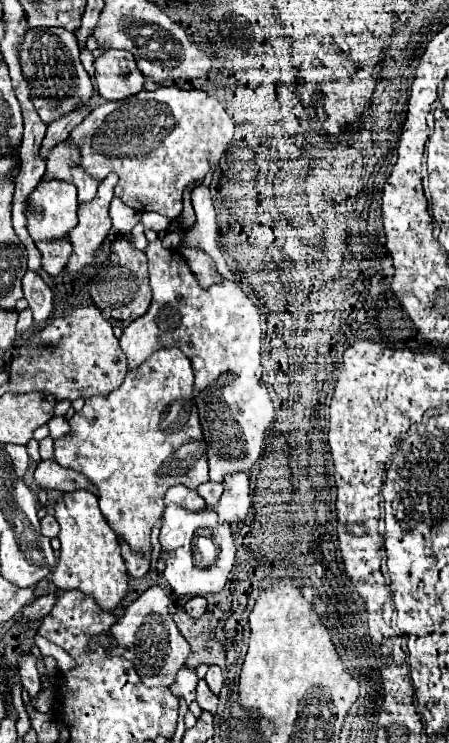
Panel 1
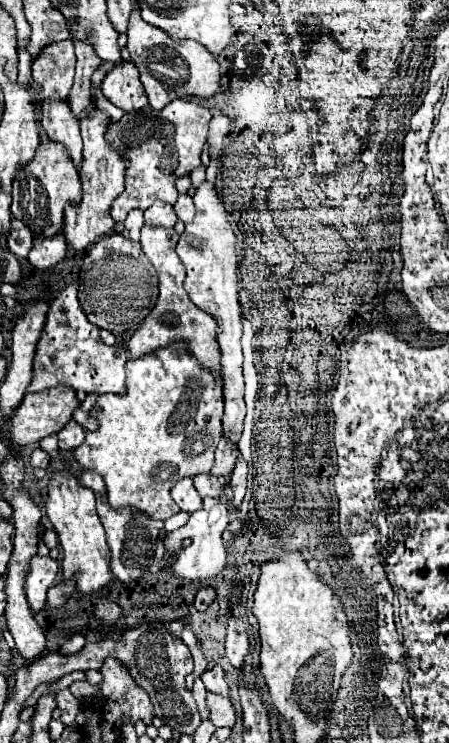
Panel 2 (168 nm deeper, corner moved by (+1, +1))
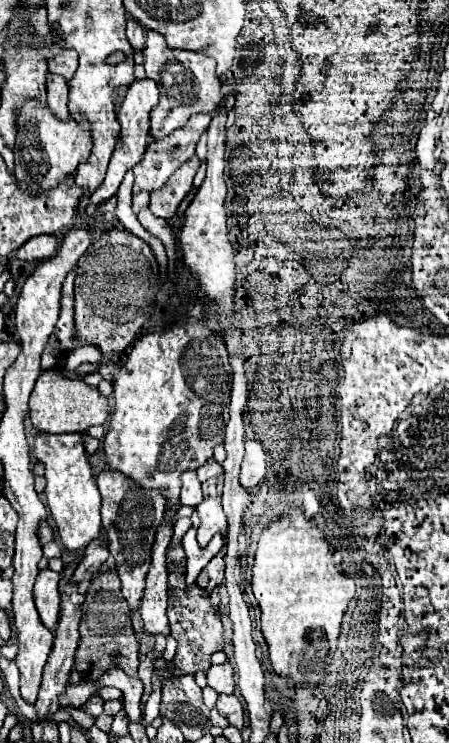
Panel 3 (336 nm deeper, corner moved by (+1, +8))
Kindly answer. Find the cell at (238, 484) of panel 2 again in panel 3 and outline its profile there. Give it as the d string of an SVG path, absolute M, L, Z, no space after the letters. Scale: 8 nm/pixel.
M245 442L245 458L239 478L243 488L253 488L265 478L266 458L261 442Z

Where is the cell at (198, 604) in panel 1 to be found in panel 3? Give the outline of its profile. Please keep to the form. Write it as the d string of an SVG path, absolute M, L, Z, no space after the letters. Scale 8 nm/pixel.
M219 552L197 576L197 584L207 590L213 592L221 582L223 582L223 572L225 572L225 562L223 562L223 552Z

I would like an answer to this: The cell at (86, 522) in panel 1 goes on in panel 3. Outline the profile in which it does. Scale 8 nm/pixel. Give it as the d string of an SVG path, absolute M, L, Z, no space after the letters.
M41 432L35 438L35 458L45 466L47 478L47 506L57 524L59 538L63 546L71 552L83 550L91 540L101 538L101 494L95 484L91 464L85 458L85 448L81 444L81 434L45 434Z

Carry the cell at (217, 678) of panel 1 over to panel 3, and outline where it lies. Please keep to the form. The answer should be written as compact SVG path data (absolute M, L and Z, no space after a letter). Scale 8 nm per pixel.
M229 662L213 664L207 670L207 684L219 694L233 694L233 668Z

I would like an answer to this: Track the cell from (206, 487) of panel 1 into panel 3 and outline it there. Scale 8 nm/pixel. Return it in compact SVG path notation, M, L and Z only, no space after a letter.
M209 458L209 460L197 470L199 482L205 482L205 480L209 480L209 478L213 478L213 476L221 476L221 474L223 474L223 466L217 464L213 458Z

